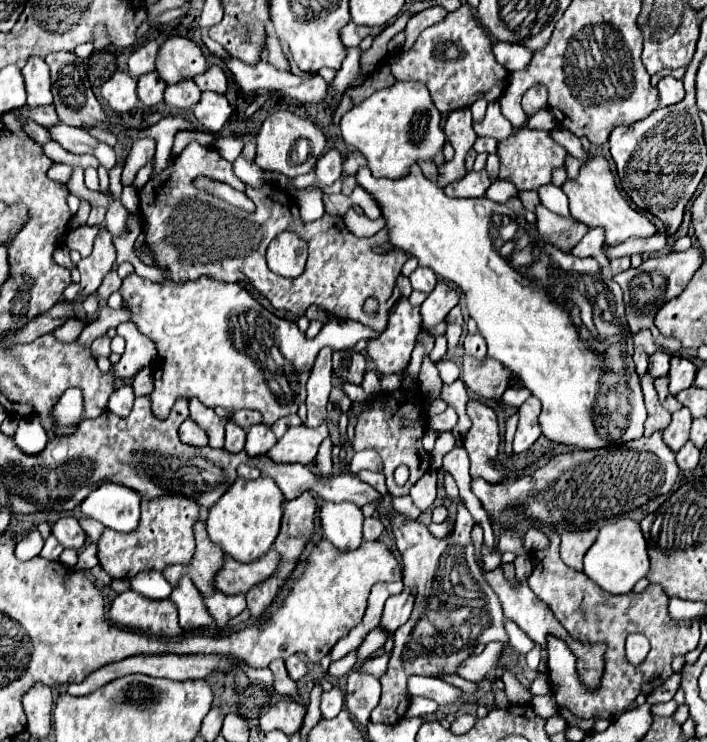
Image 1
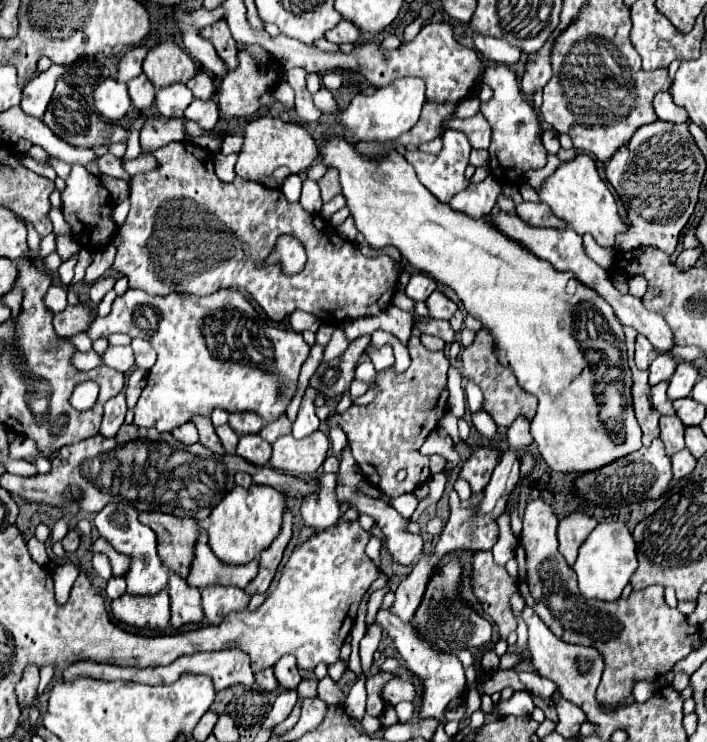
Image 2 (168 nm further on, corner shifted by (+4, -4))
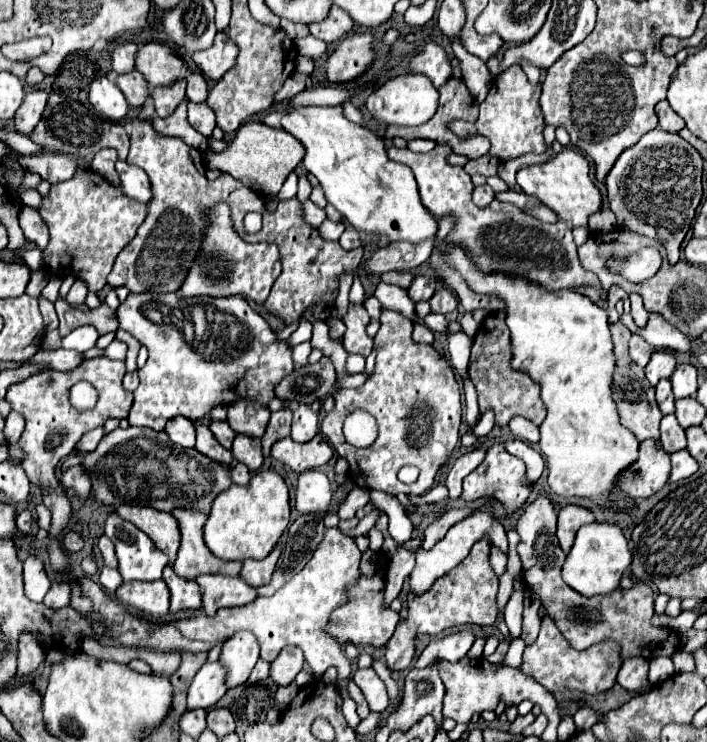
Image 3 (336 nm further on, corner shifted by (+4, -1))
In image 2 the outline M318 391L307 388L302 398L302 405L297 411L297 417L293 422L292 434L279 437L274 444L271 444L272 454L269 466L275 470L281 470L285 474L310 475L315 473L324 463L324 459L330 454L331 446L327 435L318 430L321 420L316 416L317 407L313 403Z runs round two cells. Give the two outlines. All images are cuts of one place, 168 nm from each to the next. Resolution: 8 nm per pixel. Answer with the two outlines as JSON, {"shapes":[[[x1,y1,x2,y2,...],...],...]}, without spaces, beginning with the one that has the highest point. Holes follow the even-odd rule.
{"shapes":[[[307,388,302,398,302,405,300,405,300,410,297,411,297,417,293,422,293,431,291,434,298,440,312,435,320,427,321,420,316,416,315,411,317,407,313,403,317,395,318,391]],[[319,430,300,440,291,434,279,437,271,444,272,454,268,465,291,476,310,475,323,465,330,454,330,447,328,436]]]}

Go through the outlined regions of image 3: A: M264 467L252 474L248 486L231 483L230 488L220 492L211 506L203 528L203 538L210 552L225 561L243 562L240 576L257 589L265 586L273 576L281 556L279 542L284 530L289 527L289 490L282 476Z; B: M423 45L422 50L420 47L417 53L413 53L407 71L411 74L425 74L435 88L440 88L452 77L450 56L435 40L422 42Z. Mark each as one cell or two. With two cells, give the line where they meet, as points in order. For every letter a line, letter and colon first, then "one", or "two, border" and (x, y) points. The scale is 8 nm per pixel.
A: two, border (279, 542), (262, 558), (246, 558), (242, 561)
B: one

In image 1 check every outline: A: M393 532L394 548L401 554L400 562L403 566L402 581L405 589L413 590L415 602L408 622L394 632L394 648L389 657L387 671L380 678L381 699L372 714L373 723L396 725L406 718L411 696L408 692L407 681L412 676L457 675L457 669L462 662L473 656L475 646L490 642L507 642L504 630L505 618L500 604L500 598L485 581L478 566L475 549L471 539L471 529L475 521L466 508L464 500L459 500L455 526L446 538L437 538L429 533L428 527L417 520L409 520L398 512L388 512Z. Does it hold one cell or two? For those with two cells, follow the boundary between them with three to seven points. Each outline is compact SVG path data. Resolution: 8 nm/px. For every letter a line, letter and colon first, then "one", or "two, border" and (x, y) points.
A: one

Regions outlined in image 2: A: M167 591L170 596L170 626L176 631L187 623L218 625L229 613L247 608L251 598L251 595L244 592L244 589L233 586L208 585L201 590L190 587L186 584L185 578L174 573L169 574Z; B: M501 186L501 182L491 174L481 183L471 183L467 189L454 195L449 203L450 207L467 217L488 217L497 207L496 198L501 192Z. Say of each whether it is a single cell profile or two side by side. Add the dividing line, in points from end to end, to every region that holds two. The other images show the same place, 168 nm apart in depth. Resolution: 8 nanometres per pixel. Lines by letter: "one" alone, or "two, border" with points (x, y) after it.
A: two, border (201, 590), (200, 604), (204, 615), (204, 622)
B: one

